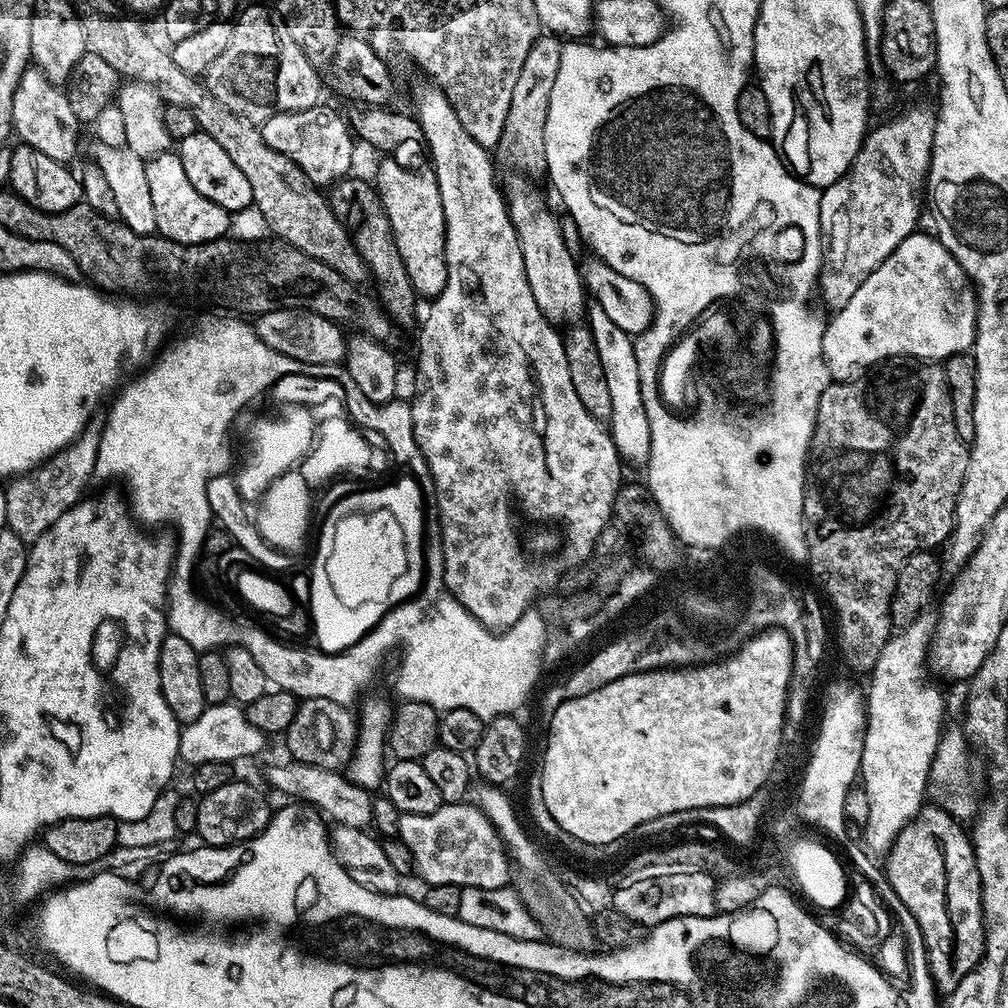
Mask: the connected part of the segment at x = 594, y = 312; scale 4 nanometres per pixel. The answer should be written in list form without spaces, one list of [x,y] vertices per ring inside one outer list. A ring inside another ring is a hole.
[[[591,296],[585,299],[585,317],[594,335],[594,346],[597,347],[598,358],[605,371],[606,386],[609,387],[611,418],[608,429],[616,452],[625,463],[645,465],[650,450],[650,424],[642,406],[633,337],[612,322],[598,300]]]

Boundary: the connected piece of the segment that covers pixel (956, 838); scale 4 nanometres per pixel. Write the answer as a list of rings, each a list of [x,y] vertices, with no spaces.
[[[924,806],[900,831],[886,859],[888,882],[901,900],[903,911],[912,915],[920,927],[933,982],[941,993],[951,994],[958,986],[958,982],[962,982],[966,974],[973,972],[984,957],[984,907],[976,869],[976,855],[969,833],[963,823],[953,820],[948,813],[940,811],[935,806]]]

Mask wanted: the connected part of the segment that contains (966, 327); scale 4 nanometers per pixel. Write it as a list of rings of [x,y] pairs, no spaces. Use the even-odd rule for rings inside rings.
[[[923,230],[911,232],[858,286],[854,298],[846,302],[846,306],[835,309],[833,320],[829,319],[824,325],[822,338],[822,354],[828,367],[828,375],[833,381],[853,379],[855,364],[875,366],[889,358],[910,356],[918,360],[943,362],[949,356],[959,352],[968,352],[976,342],[976,309],[978,301],[976,290],[968,275],[958,266],[958,262],[942,246],[935,235],[928,236]]]

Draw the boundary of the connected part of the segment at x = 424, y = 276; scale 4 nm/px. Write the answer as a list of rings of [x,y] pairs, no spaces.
[[[392,158],[382,159],[384,161],[376,168],[376,193],[384,204],[386,218],[390,218],[390,230],[394,234],[398,254],[402,254],[402,262],[406,262],[406,274],[410,274],[417,297],[435,298],[446,286],[446,222],[436,173],[428,166],[415,172],[412,168],[403,168],[396,160],[388,159]]]

